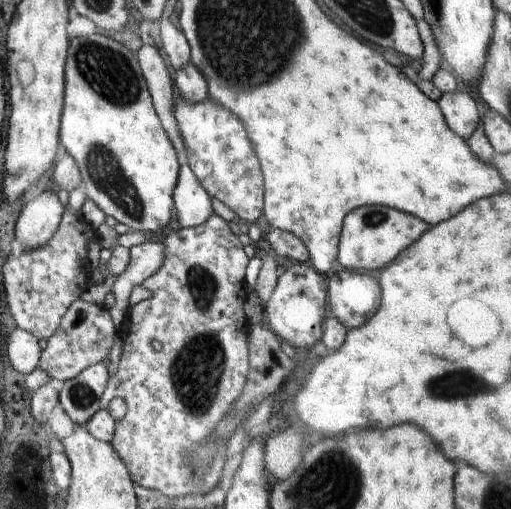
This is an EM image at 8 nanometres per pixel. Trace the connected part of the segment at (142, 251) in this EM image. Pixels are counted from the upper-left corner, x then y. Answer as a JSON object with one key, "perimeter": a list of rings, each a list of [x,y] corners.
{"perimeter":[[[144,242],[129,249],[129,265],[127,269],[118,276],[118,280],[115,280],[111,291],[109,291],[115,298],[115,307],[117,307],[119,313],[128,309],[129,295],[131,295],[133,288],[135,286],[141,286],[145,278],[151,277],[157,269],[161,269],[163,259],[165,259],[165,251],[163,251],[163,249],[165,249],[165,245],[161,242]]]}

